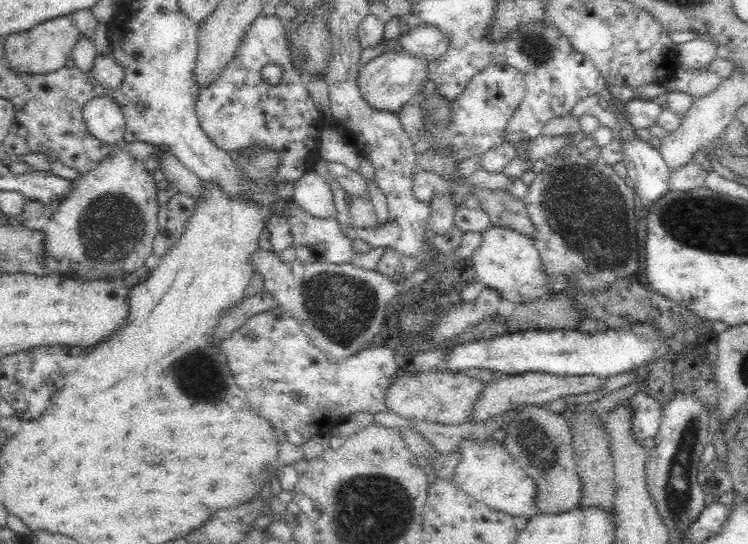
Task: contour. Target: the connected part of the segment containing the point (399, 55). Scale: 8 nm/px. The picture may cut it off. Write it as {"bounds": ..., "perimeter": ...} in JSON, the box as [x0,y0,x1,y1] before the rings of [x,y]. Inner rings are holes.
{"bounds":[358,49,428,112],"perimeter":[[[397,49],[384,51],[380,56],[372,58],[360,67],[358,82],[364,100],[376,110],[399,112],[408,101],[419,94],[421,82],[427,78],[428,61],[417,54]]]}

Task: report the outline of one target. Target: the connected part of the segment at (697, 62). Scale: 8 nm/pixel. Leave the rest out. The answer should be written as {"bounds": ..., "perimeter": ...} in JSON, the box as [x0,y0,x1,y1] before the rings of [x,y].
{"bounds":[677,38,718,70],"perimeter":[[[695,38],[684,43],[677,43],[678,65],[690,70],[696,68],[707,68],[718,54],[716,53],[718,45],[714,40],[704,40]]]}

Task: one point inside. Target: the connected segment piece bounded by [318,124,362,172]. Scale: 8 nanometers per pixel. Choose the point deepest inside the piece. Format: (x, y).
(332, 148)

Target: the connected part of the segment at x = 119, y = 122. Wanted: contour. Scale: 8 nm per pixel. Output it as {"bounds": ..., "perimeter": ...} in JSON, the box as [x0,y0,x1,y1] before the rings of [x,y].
{"bounds":[83,96,125,146],"perimeter":[[[98,96],[83,106],[83,119],[98,140],[111,146],[123,142],[125,116],[114,97]]]}

